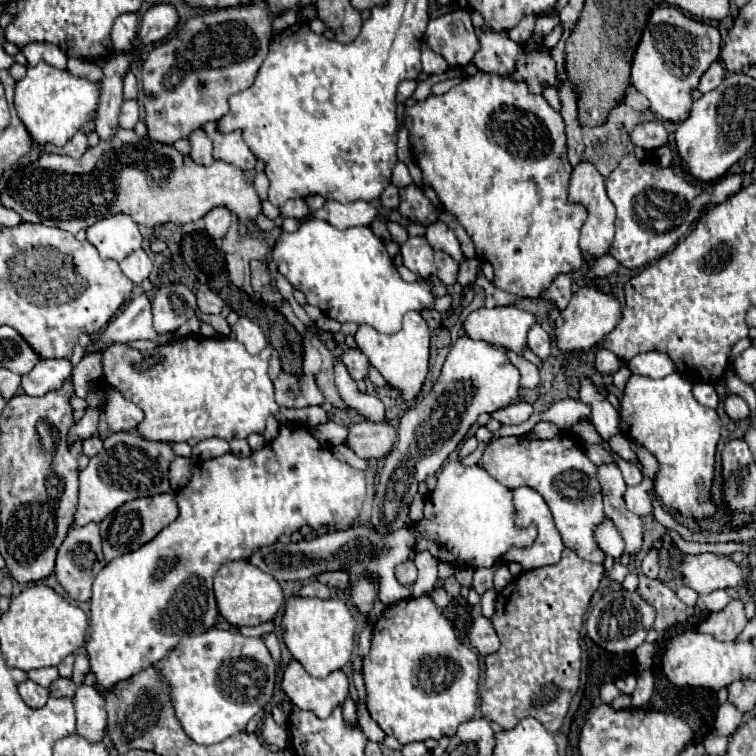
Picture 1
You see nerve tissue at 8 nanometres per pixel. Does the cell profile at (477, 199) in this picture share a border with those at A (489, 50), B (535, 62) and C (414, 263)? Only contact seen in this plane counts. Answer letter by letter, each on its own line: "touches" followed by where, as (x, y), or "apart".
A: touches (492, 74)
B: touches (527, 82)
C: apart

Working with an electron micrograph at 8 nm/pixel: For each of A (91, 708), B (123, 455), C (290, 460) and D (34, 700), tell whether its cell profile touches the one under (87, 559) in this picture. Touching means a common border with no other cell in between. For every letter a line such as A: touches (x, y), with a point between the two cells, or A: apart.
A: apart
B: touches (86, 524)
C: touches (94, 580)
D: apart

